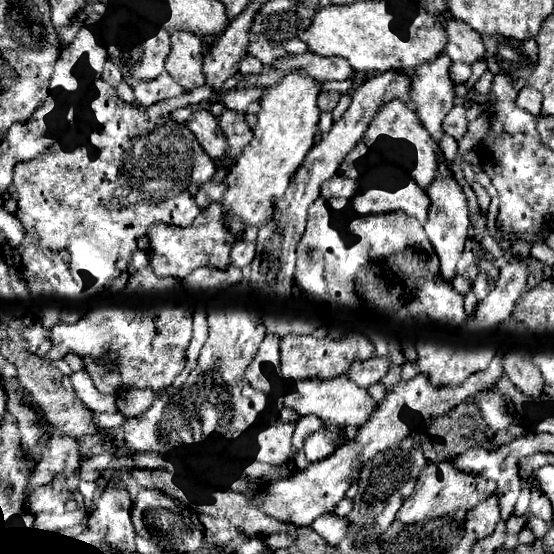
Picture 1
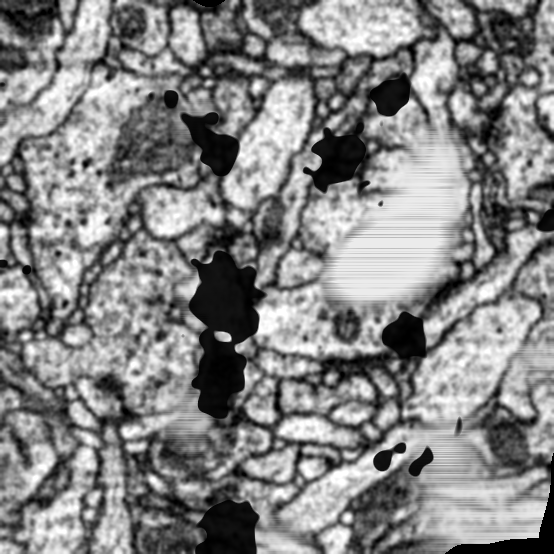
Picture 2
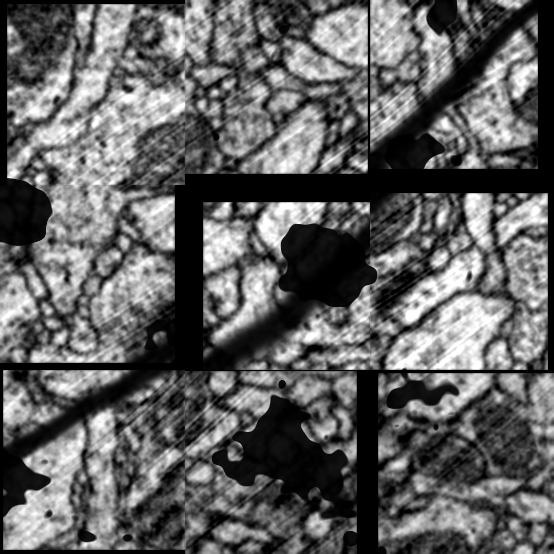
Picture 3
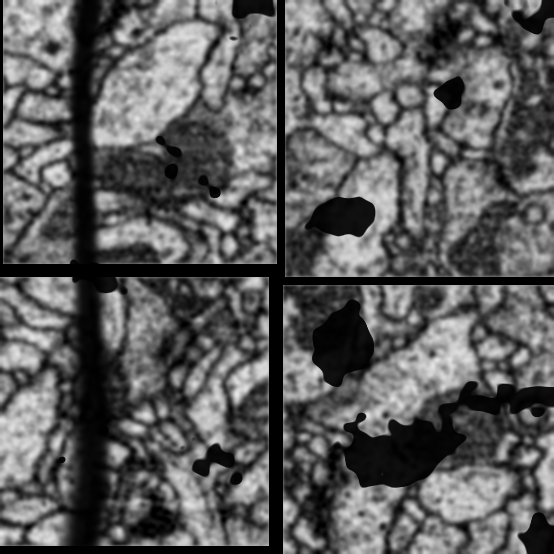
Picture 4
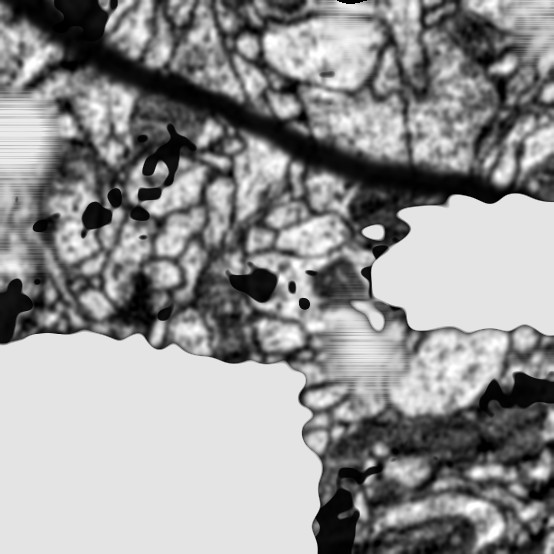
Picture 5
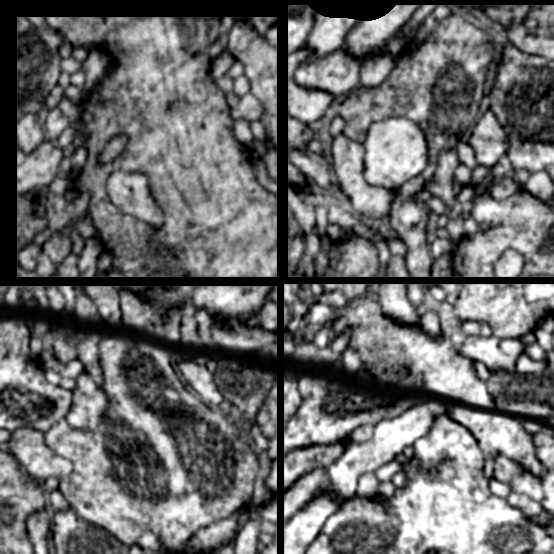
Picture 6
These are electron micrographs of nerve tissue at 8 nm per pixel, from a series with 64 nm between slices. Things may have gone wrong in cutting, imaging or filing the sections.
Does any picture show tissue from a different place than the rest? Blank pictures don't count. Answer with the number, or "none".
6

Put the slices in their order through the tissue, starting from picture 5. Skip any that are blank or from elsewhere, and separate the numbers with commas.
5, 4, 3, 2, 1

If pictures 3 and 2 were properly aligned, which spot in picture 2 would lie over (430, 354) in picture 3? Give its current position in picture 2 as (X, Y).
(452, 367)

